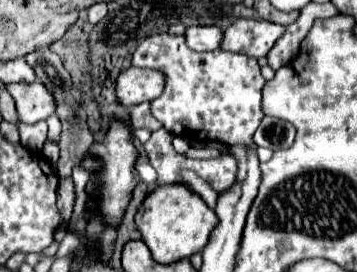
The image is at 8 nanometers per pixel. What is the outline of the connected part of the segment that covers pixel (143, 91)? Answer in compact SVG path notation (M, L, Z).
M127 68L117 78L117 100L121 106L135 106L151 102L161 96L165 86L165 74L145 68Z

